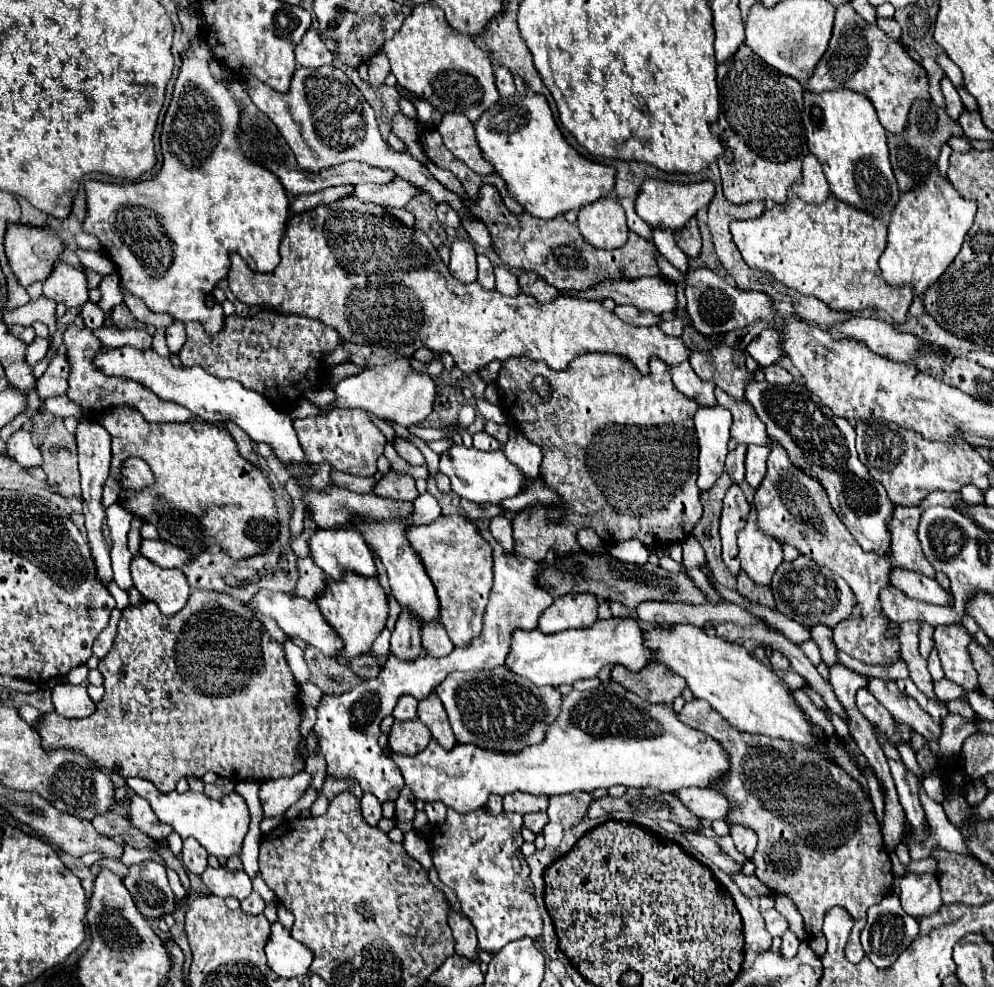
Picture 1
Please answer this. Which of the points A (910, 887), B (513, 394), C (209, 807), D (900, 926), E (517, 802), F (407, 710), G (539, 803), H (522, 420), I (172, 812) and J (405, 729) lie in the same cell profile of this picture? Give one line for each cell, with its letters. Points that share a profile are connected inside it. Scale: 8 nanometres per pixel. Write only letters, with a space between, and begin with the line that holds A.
A
B H
C I
D
E G
F
J

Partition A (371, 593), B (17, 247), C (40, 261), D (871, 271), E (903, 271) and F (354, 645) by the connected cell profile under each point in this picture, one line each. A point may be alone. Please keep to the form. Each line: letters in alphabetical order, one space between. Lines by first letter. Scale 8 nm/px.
A F
B C
D
E

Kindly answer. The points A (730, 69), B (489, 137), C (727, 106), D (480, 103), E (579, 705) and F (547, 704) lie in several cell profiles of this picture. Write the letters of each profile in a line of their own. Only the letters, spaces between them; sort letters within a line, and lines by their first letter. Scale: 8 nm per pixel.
A C
B
D
E
F

